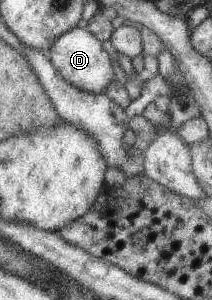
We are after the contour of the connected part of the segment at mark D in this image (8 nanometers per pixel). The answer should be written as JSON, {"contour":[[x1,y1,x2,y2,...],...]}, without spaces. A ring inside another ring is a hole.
{"contour":[[75,26,61,34,59,38,55,38,47,56,51,65,63,80,67,80,71,86,75,86,75,88,84,92,104,94,109,84,115,81,111,60,107,52,103,50,102,43,85,28]]}

